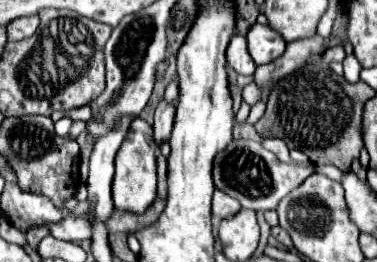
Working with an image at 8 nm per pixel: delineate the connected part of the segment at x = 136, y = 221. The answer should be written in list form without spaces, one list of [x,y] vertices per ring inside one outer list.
[[[156,197],[154,203],[146,209],[146,213],[140,213],[140,215],[114,209],[112,217],[108,217],[108,221],[106,221],[106,229],[108,229],[108,233],[126,233],[126,235],[138,233],[138,231],[154,225],[154,221],[164,211],[164,205],[166,205],[166,199]]]

